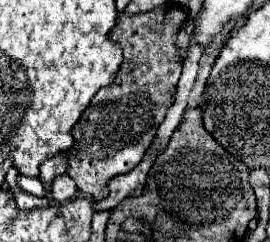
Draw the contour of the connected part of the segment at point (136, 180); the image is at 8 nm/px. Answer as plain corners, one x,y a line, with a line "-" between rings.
147,150
143,160
137,164
137,168
133,168
127,174
121,174
121,176
115,176
113,180
109,180
109,184
107,184
109,186
109,196
95,204
95,212
111,210
127,196
141,196
147,172
149,172
149,168
151,168
155,158
157,158
157,152

